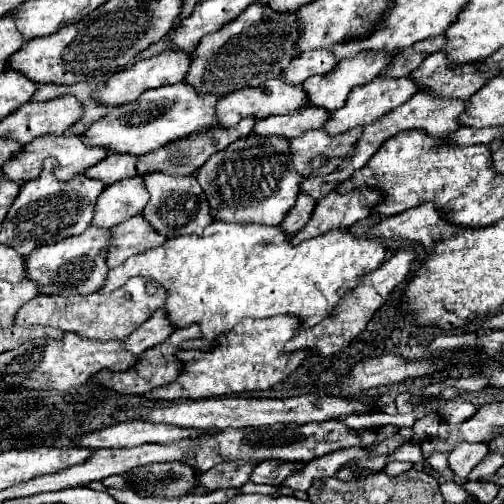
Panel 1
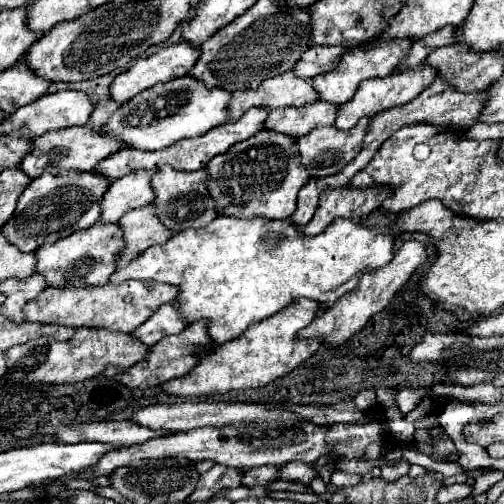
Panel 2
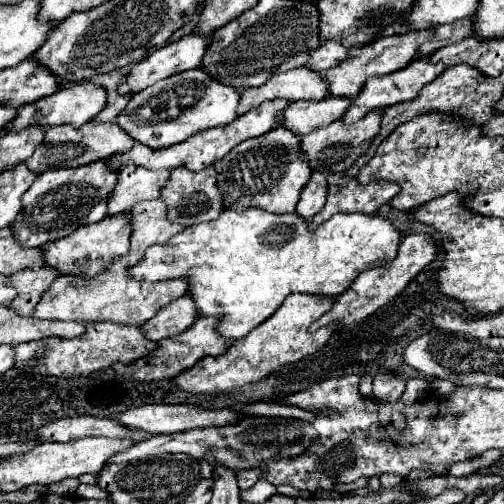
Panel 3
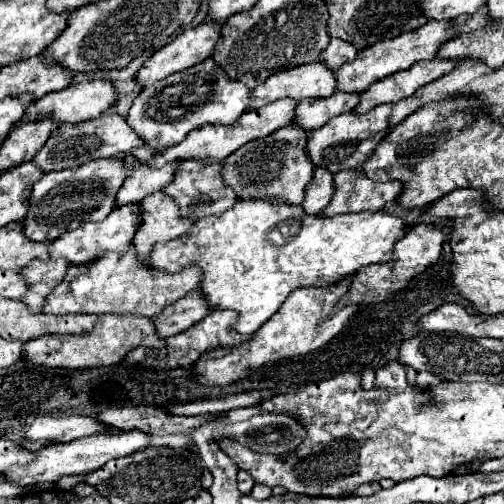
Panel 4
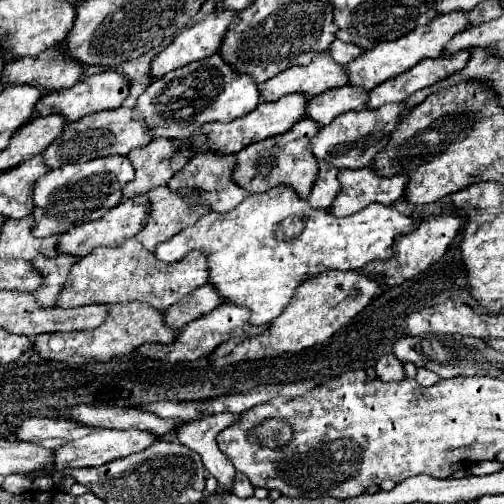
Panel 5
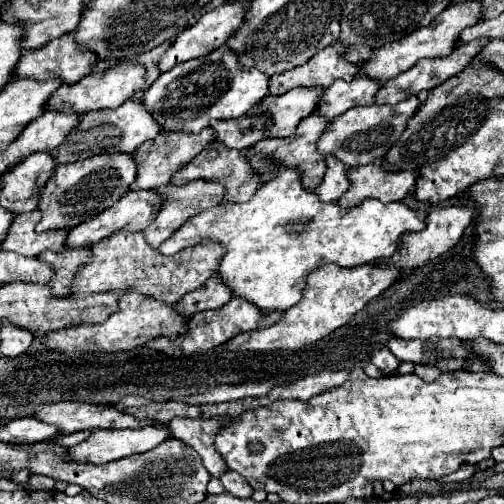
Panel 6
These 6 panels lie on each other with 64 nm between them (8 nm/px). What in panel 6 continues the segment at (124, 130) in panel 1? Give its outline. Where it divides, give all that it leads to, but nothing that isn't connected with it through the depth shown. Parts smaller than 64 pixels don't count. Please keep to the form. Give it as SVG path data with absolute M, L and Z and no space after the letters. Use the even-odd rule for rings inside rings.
M220 46L206 56L188 60L160 74L160 78L146 90L144 104L156 112L160 128L166 132L200 132L214 118L244 116L270 92L270 76L258 68L240 68L240 60L232 48Z

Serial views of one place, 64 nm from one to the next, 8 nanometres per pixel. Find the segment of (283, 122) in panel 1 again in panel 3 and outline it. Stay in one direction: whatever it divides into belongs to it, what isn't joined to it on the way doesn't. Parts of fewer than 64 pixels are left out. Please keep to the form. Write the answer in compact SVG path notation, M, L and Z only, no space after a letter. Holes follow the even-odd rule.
M326 96L324 100L298 100L292 102L284 112L284 124L288 130L304 136L312 130L328 126L332 120L338 120L346 114L354 98L346 96Z

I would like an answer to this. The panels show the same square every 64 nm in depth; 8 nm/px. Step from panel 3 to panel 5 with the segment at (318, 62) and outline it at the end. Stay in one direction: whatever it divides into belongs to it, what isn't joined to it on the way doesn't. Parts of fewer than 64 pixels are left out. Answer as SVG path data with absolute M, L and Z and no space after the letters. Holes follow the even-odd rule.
M334 40L332 42L332 48L330 48L330 54L332 58L338 62L338 64L350 64L354 62L364 50L358 48L356 44L344 44L342 40Z

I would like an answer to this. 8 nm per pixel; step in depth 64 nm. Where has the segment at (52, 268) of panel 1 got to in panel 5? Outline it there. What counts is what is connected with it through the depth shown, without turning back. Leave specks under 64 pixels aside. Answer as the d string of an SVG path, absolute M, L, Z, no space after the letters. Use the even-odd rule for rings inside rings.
M140 194L140 196L134 196L134 198L126 198L118 206L110 208L100 220L84 222L84 224L64 232L60 236L58 248L60 248L60 252L68 252L68 254L74 254L74 256L86 256L96 246L118 244L120 240L126 240L128 236L136 236L144 228L148 214L150 214L150 200L148 200L146 194Z

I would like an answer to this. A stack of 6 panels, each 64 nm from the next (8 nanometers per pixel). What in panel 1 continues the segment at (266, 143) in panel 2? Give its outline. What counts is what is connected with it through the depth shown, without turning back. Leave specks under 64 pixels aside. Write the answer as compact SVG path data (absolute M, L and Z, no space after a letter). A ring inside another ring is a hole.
M248 136L214 154L196 174L204 188L214 220L258 222L276 226L296 204L304 176L292 166L290 140L282 136Z

